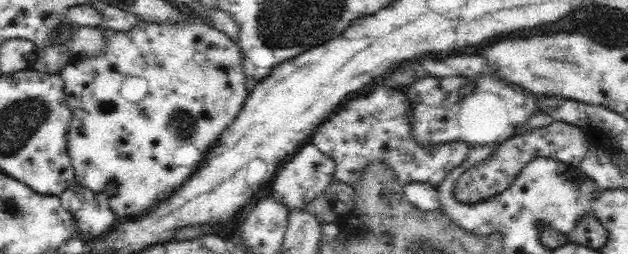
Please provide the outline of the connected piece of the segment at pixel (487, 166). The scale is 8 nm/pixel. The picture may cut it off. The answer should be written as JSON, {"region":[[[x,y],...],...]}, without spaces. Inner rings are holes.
{"region":[[[553,121],[545,127],[528,129],[513,135],[505,142],[498,143],[489,158],[463,172],[453,188],[453,193],[458,202],[467,205],[489,200],[491,196],[497,196],[496,194],[503,192],[532,158],[552,158],[578,167],[585,155],[588,155],[591,143],[592,141],[578,126],[565,121]]]}

